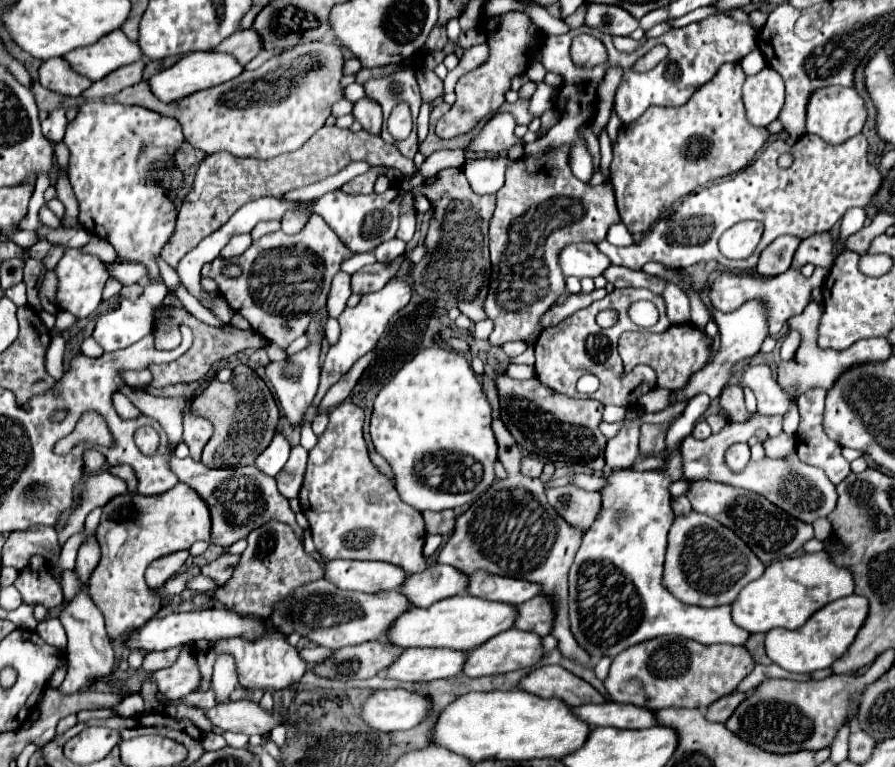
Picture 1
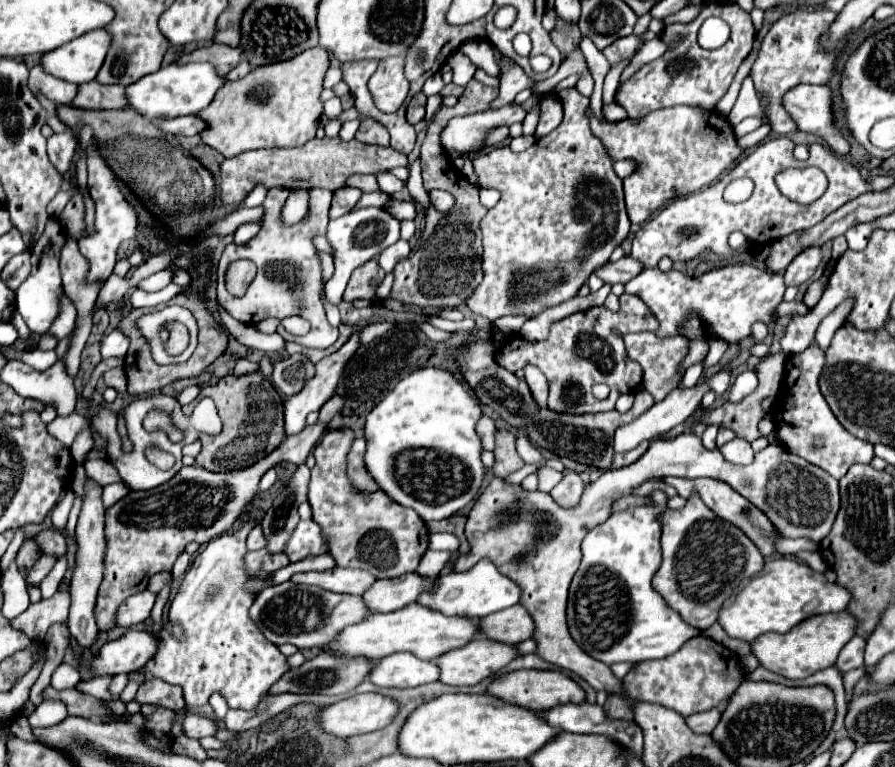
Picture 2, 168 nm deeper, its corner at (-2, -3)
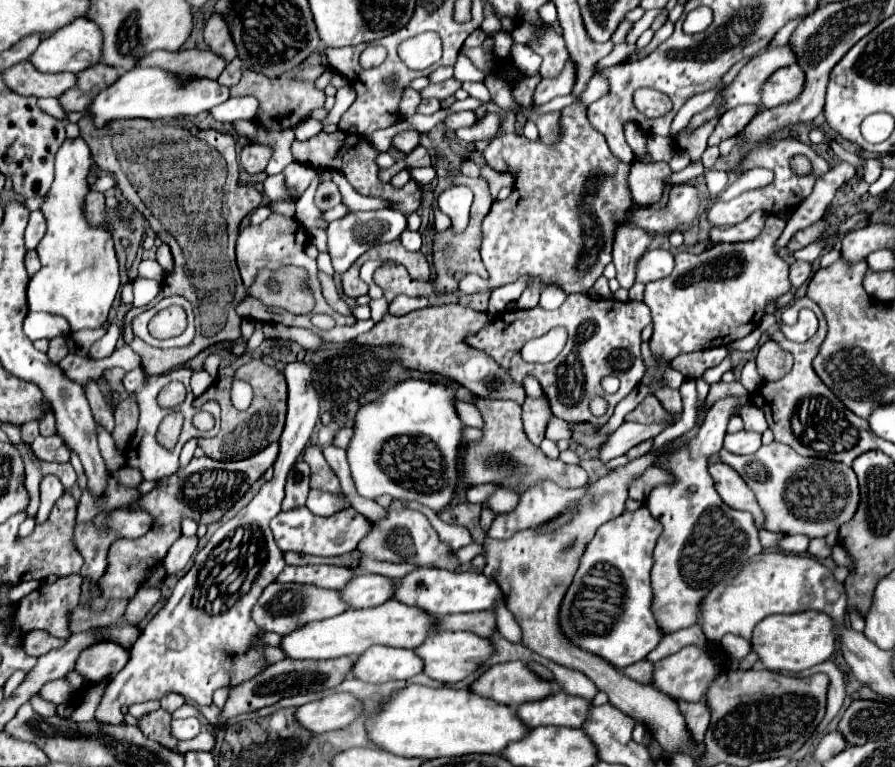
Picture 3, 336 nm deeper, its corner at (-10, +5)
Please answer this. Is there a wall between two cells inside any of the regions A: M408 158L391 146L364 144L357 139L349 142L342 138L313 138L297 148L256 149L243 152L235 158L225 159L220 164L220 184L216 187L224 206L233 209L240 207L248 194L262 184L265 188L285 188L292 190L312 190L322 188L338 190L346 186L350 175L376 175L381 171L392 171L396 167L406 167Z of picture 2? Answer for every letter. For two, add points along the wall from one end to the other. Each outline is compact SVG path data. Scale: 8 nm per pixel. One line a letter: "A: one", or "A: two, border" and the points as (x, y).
A: one

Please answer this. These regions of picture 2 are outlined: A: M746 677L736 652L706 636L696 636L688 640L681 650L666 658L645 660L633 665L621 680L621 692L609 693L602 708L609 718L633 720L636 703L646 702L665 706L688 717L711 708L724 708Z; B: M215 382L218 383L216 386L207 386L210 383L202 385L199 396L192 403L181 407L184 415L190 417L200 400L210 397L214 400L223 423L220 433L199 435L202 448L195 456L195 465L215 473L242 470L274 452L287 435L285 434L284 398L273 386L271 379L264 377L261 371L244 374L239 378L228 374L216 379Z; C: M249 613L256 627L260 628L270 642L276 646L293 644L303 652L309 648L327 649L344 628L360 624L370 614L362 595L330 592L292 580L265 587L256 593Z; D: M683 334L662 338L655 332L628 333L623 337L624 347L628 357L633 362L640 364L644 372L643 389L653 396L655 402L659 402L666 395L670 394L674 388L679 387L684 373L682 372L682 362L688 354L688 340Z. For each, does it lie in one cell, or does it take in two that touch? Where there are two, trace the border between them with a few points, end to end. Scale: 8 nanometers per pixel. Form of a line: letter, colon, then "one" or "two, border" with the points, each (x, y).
A: one
B: one
C: one
D: one

